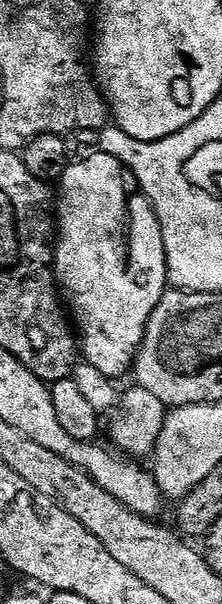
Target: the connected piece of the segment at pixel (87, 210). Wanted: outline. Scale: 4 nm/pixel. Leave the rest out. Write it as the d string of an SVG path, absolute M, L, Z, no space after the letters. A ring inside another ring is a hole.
M97 152L89 159L68 164L57 182L55 279L62 300L81 334L82 360L112 379L132 372L149 315L153 315L157 303L161 303L169 288L159 220L151 208L151 200L132 188L129 181L127 186L126 180L120 161L108 153Z

